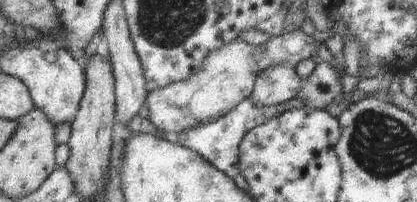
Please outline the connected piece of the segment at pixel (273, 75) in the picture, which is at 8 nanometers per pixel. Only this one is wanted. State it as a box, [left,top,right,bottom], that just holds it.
[251,64,302,108]

